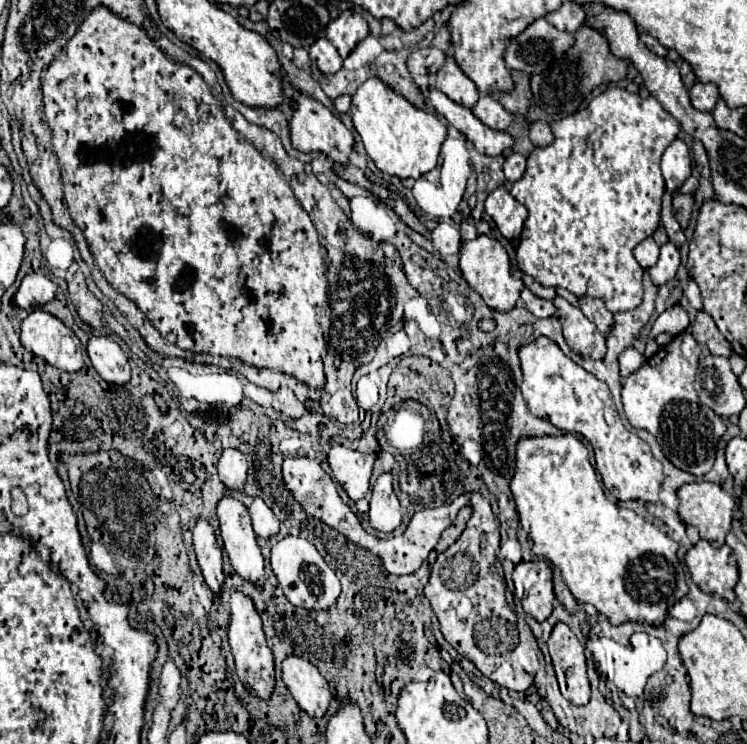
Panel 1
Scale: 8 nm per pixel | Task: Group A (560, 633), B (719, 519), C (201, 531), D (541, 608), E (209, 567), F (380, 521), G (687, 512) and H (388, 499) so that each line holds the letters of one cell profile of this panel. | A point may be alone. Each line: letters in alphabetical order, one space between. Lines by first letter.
A
B G
C E
D
F H

